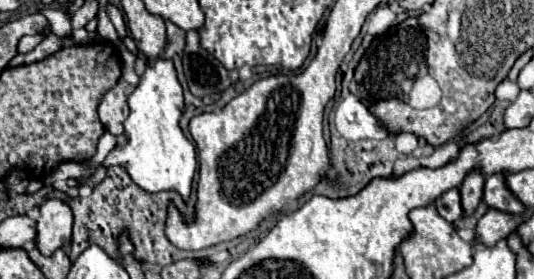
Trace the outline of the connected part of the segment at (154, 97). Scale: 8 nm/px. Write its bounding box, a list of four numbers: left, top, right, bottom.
[102,58,198,200]

